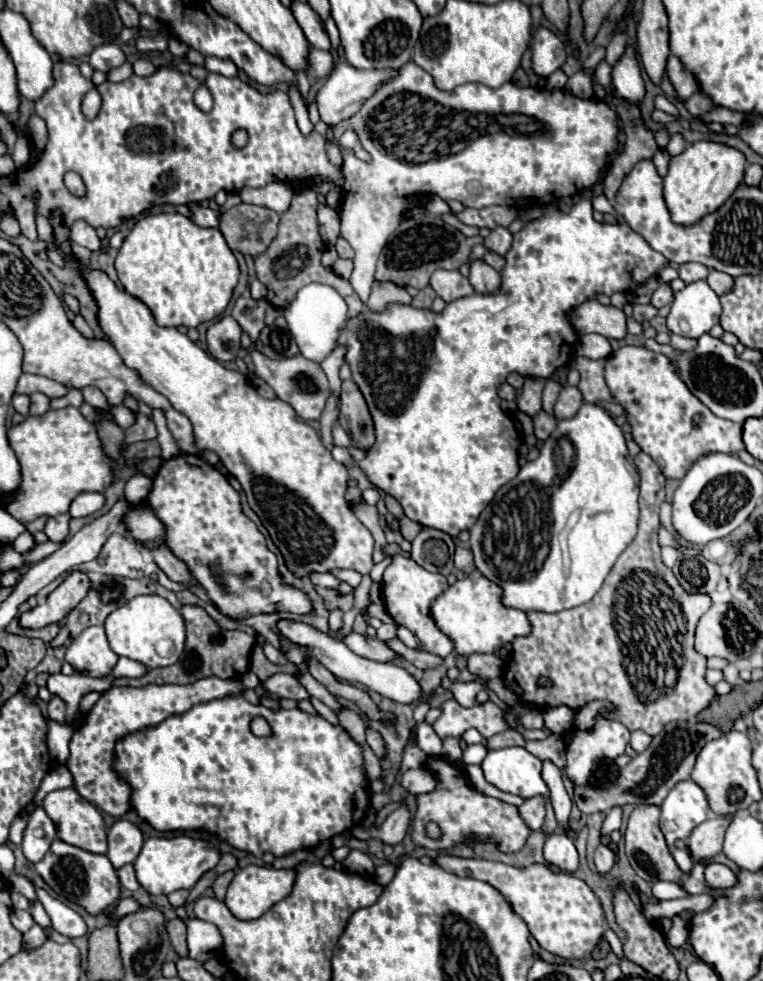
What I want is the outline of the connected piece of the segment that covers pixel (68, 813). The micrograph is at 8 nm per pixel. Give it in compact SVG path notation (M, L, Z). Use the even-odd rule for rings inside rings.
M74 788L50 792L46 796L46 814L54 820L60 840L94 854L106 854L106 824L104 820L100 822L102 814L88 800L84 800Z

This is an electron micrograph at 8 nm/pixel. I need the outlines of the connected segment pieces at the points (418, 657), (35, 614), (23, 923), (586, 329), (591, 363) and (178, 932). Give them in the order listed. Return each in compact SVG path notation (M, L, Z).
M394 638L394 640L390 640L390 642L386 642L394 652L398 652L398 654L402 654L410 664L414 664L414 666L418 666L418 668L422 668L422 670L426 670L426 668L436 668L436 666L442 666L444 664L444 660L440 658L440 656L436 656L436 654L430 654L430 652L418 652L418 650L412 650L412 648L408 648L408 646L404 646L398 638Z
M70 572L66 580L46 598L46 602L36 608L24 612L20 616L20 624L24 628L44 628L48 624L64 620L80 600L90 592L90 578L84 572Z
M14 910L14 912L12 912L12 924L14 924L20 932L28 932L36 922L34 922L34 918L30 916L28 910Z
M588 300L572 310L570 320L580 334L596 332L614 340L624 340L628 336L626 314L612 304L604 306L596 300Z
M578 356L574 360L574 368L580 372L578 390L582 392L586 402L616 402L606 380L604 380L604 360L588 360Z
M174 918L166 924L166 930L168 930L168 936L170 936L170 942L172 942L172 948L176 950L176 954L180 958L184 958L188 954L188 948L186 948L186 926L180 918Z

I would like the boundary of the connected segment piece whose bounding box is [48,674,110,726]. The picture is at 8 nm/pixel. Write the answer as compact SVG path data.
M52 674L48 678L48 690L52 694L58 694L68 710L66 710L66 724L74 724L74 720L78 718L80 698L82 694L90 692L90 690L98 690L98 692L106 692L110 688L110 680L106 678L90 678L84 674L74 674L74 676L66 676L66 674Z

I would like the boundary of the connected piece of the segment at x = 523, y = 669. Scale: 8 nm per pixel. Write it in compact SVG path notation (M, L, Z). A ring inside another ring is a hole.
M640 452L634 462L640 474L640 522L634 542L616 560L612 572L590 602L562 610L558 614L528 612L532 632L528 638L524 636L512 642L512 658L508 658L502 678L526 706L540 710L544 710L546 706L568 706L578 712L592 700L608 700L612 704L612 710L600 708L600 714L604 718L616 720L628 730L644 730L646 734L656 736L670 720L694 718L718 698L716 688L710 686L704 676L708 670L706 658L694 648L694 632L698 620L704 612L710 610L712 600L708 594L684 590L678 584L674 572L662 562L658 544L658 512L660 504L666 500L666 478L648 454ZM542 676L550 680L550 686L538 684Z

